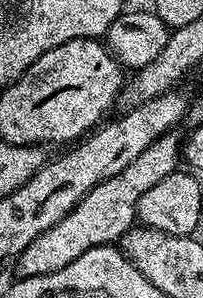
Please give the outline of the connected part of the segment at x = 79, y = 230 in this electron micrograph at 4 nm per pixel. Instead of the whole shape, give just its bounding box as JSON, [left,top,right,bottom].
[16,132,183,278]

